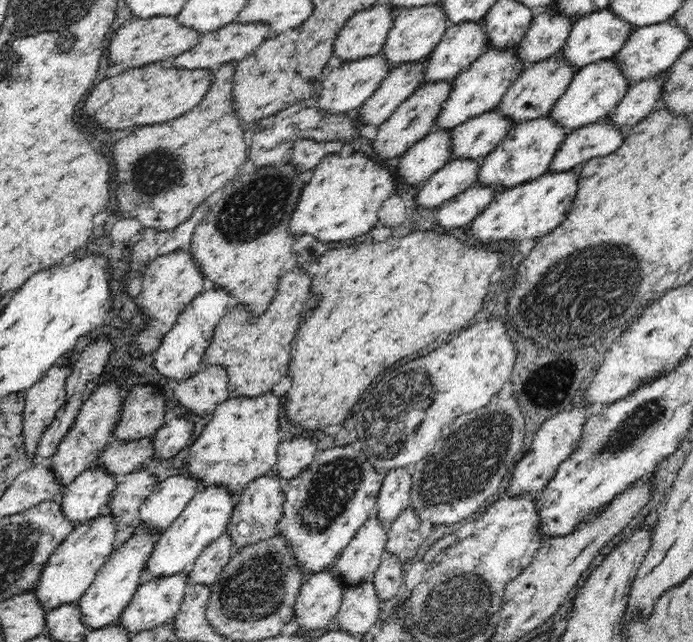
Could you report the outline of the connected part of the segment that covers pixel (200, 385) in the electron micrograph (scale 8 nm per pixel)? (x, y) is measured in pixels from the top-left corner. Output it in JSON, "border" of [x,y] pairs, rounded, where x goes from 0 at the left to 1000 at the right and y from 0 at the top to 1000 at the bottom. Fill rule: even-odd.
{"border":[[[296,569],[277,586],[257,593],[257,601],[251,607],[251,618],[260,625],[263,632],[293,648],[307,643],[326,623],[339,620],[339,612],[332,604],[329,575],[320,569]]]}

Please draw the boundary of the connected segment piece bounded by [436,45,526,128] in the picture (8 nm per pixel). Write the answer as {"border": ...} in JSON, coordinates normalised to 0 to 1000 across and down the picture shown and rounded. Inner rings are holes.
{"border":[[[747,70],[732,73],[706,73],[687,97],[671,106],[652,129],[655,137],[636,167],[629,198],[658,199],[677,184],[690,181],[707,170],[716,170],[724,159],[733,137],[747,125],[759,106],[747,83]]]}

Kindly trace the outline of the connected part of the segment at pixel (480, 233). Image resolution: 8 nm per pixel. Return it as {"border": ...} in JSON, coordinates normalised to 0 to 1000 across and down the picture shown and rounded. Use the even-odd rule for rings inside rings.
{"border":[[[835,262],[792,265],[771,280],[730,291],[717,301],[713,312],[683,343],[683,349],[675,352],[675,363],[683,368],[683,375],[701,382],[724,374],[745,374],[749,379],[755,371],[776,372],[814,346],[825,327],[834,293]]]}

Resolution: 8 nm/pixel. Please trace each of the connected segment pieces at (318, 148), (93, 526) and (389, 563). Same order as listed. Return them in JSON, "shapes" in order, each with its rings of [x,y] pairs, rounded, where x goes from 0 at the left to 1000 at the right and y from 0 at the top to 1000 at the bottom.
{"shapes":[[[[450,215],[430,217],[416,234],[414,246],[434,266],[447,265],[456,262],[473,238],[488,238],[495,224],[496,220],[489,217],[462,221]]],[[[162,799],[141,802],[127,810],[110,812],[98,840],[81,854],[78,863],[61,885],[61,897],[49,921],[63,945],[78,945],[115,936],[118,927],[133,910],[139,894],[152,880],[153,869],[163,863],[165,841],[167,841],[167,808]]],[[[557,861],[544,885],[538,905],[548,933],[557,935],[566,931],[574,916],[583,907],[583,894],[580,894],[580,871],[577,868]]]]}

